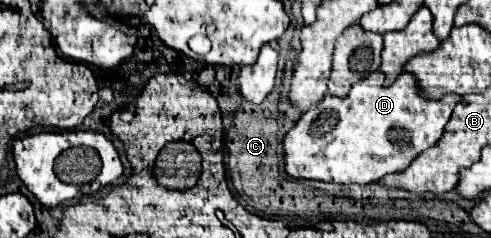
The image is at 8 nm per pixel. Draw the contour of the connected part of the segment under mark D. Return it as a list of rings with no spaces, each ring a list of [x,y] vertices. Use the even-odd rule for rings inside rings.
[[[376,71],[370,73],[360,83],[352,85],[346,97],[334,97],[326,93],[326,97],[308,109],[300,121],[288,131],[284,139],[284,153],[286,153],[286,173],[294,179],[320,179],[332,183],[358,183],[368,185],[380,181],[388,173],[396,173],[406,169],[416,155],[432,147],[444,133],[446,123],[454,107],[458,105],[460,97],[444,97],[444,99],[426,99],[420,95],[418,79],[412,73],[402,73],[392,85],[384,85],[386,75]]]

